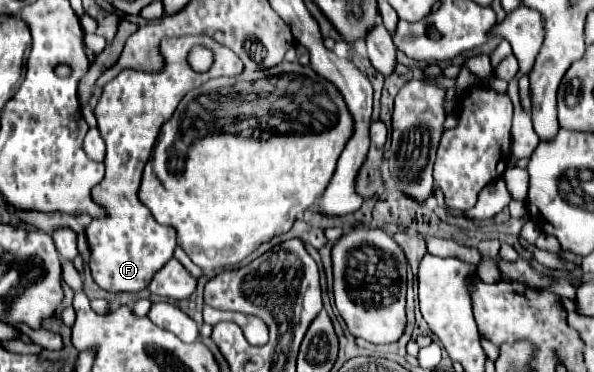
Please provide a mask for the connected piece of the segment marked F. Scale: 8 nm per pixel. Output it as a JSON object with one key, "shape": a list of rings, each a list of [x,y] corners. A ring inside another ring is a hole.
{"shape":[[[179,36],[179,38],[163,38],[161,40],[161,54],[163,54],[163,68],[159,72],[145,72],[145,70],[133,70],[127,68],[123,70],[113,82],[109,82],[103,88],[101,100],[95,108],[95,118],[97,118],[97,126],[107,142],[107,156],[105,156],[105,178],[93,188],[93,198],[95,202],[99,202],[101,206],[107,206],[107,218],[101,220],[93,220],[87,228],[87,240],[89,240],[89,248],[91,248],[91,274],[95,278],[95,282],[107,290],[107,292],[141,292],[149,286],[149,282],[153,280],[155,272],[159,268],[163,268],[175,252],[175,230],[167,228],[159,222],[155,222],[155,218],[151,216],[149,208],[143,206],[143,202],[137,198],[137,190],[139,190],[139,182],[141,182],[141,174],[145,168],[145,162],[149,160],[149,154],[153,150],[153,144],[157,140],[159,128],[173,116],[177,104],[181,102],[181,98],[201,86],[203,82],[217,78],[217,76],[237,76],[243,72],[243,62],[223,44],[215,42],[211,36]],[[193,44],[207,44],[213,54],[215,54],[215,62],[213,68],[205,74],[197,74],[191,70],[189,62],[187,62],[187,54],[193,48]]]}

